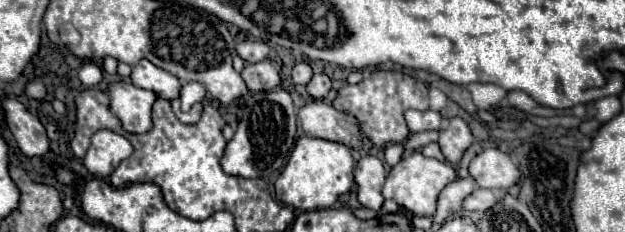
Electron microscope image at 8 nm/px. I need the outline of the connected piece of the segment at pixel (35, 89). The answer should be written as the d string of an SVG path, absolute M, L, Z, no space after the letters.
M31 81L31 83L27 85L25 93L27 93L27 97L31 97L31 99L43 99L43 97L47 95L47 89L45 89L45 85L43 85L43 83Z

